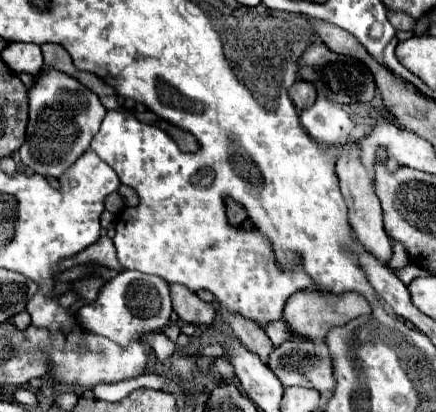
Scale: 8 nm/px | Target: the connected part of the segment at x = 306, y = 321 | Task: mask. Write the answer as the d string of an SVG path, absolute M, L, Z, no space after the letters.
M297 291L293 293L283 309L283 319L289 327L289 331L297 337L315 341L315 339L323 339L325 333L333 327L333 325L345 325L351 319L359 317L359 315L369 315L369 303L365 301L365 297L357 295L357 293L343 293L337 295L337 305L335 305L335 295L323 295L323 293L313 293L313 291Z

